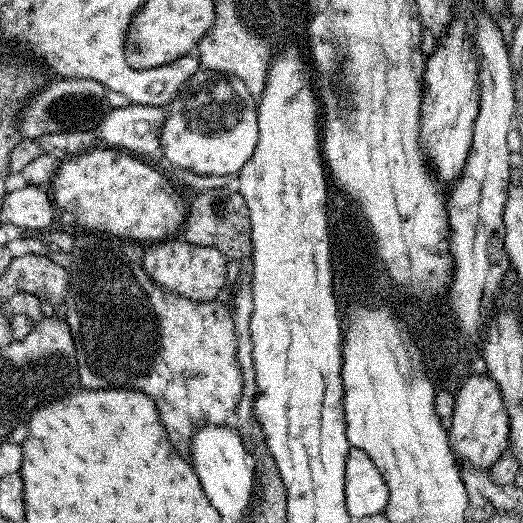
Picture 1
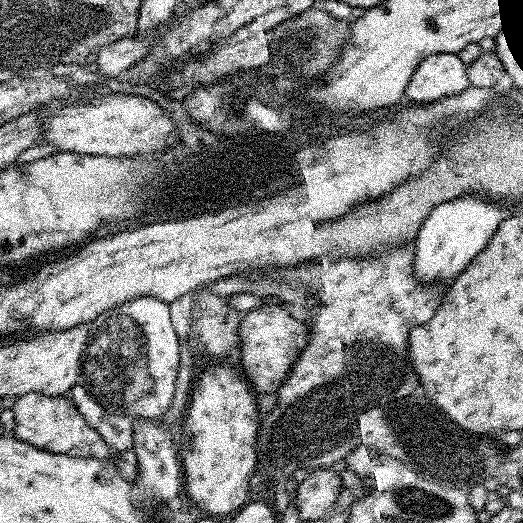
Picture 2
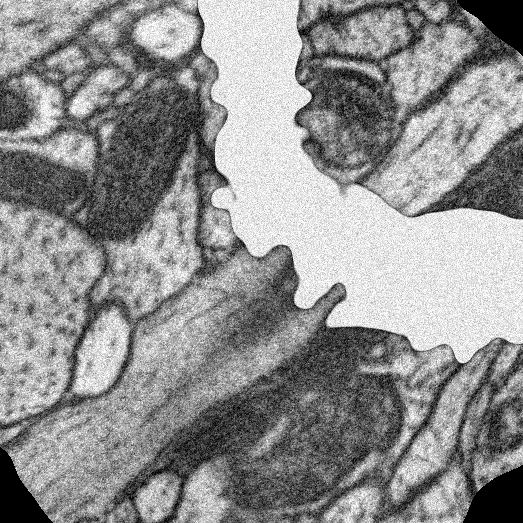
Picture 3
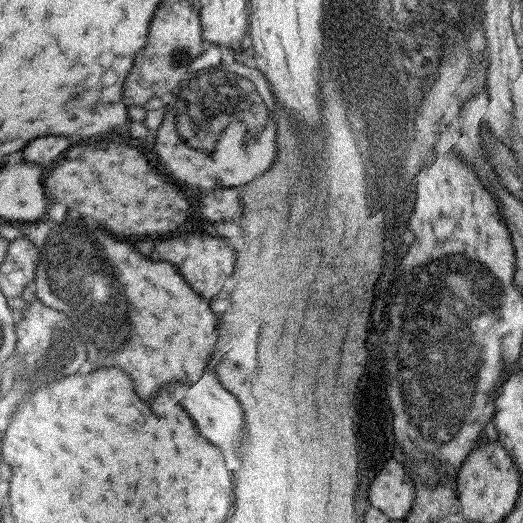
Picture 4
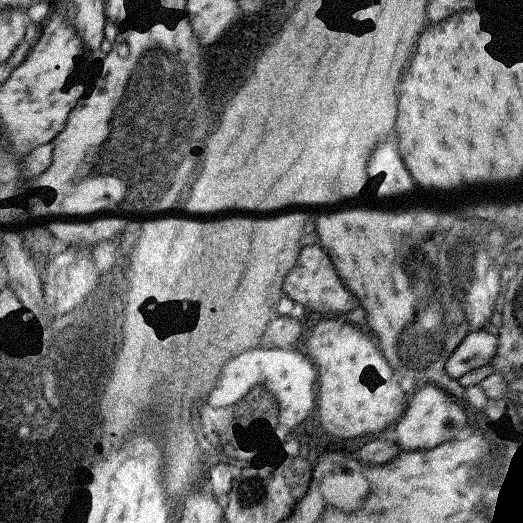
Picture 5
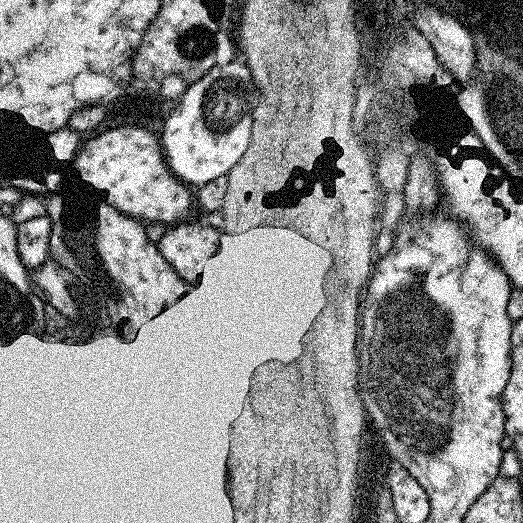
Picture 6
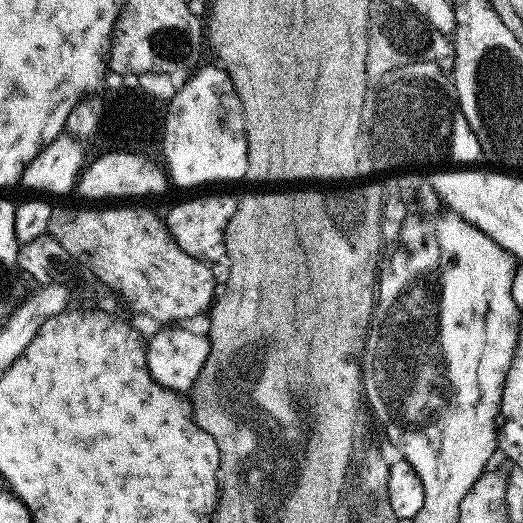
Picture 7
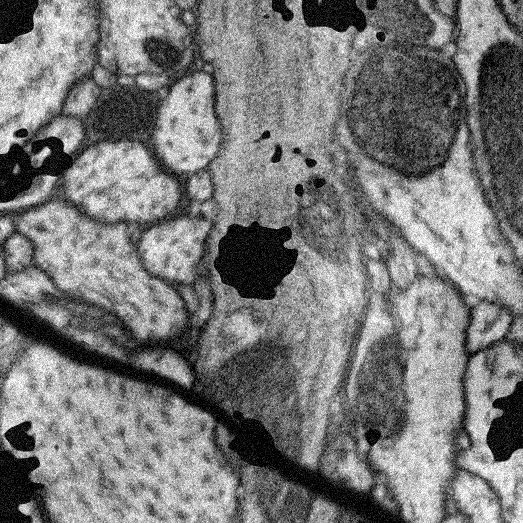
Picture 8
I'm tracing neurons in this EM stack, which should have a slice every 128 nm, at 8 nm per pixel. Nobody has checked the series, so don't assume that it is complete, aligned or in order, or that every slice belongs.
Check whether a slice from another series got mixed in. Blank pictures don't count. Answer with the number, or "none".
none

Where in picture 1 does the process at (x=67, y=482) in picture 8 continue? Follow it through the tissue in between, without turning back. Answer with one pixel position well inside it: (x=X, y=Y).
(x=125, y=520)

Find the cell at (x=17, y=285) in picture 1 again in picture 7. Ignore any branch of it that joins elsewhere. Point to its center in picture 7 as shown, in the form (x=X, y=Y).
(x=33, y=219)

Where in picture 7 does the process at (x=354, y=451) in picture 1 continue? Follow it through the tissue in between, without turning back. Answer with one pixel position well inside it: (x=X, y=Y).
(x=406, y=495)

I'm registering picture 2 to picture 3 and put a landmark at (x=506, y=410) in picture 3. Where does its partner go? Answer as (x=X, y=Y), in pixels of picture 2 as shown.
(x=107, y=27)

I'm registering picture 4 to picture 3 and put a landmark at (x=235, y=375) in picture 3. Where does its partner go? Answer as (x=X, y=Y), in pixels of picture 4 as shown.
(x=336, y=353)

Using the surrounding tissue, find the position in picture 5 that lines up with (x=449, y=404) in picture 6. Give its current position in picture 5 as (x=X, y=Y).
(x=134, y=89)

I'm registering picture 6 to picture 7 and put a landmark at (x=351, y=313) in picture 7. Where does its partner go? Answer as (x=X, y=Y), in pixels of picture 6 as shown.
(x=339, y=339)

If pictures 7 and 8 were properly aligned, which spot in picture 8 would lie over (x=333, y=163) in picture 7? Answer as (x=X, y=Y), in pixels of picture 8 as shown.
(x=311, y=144)

